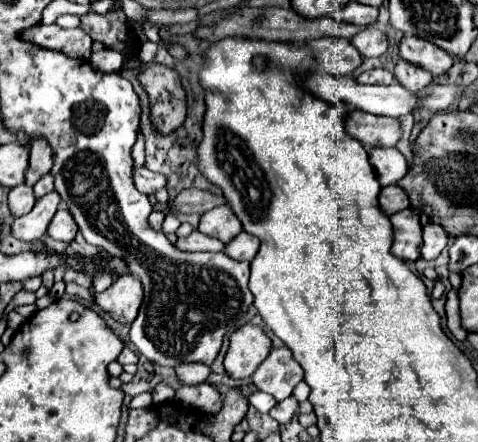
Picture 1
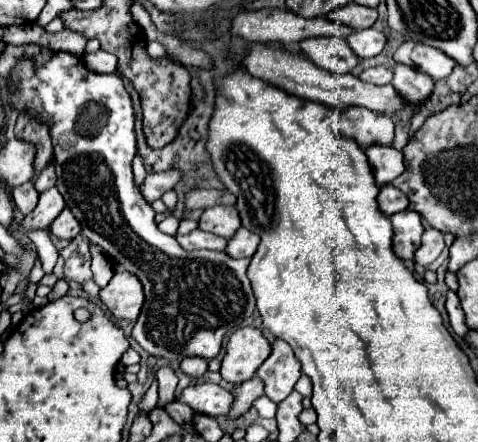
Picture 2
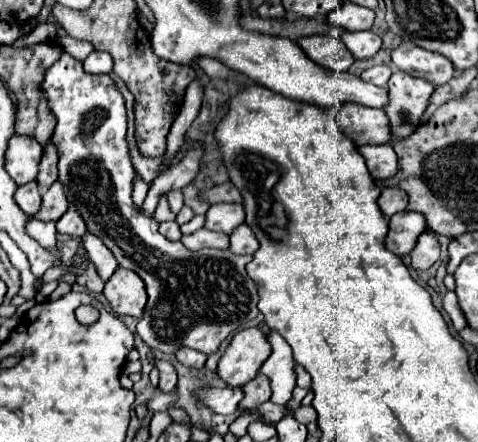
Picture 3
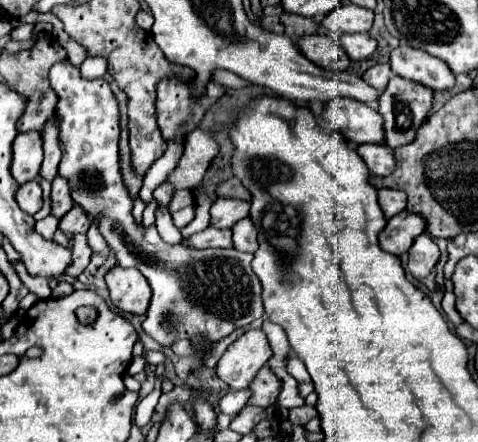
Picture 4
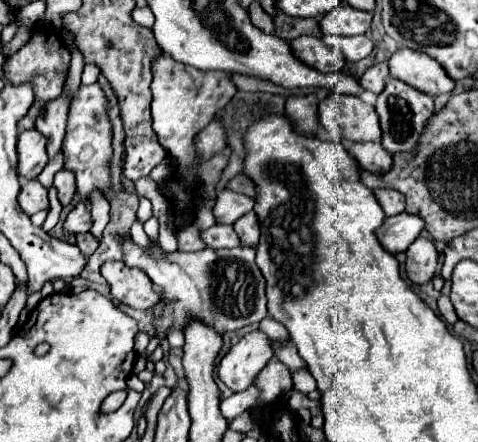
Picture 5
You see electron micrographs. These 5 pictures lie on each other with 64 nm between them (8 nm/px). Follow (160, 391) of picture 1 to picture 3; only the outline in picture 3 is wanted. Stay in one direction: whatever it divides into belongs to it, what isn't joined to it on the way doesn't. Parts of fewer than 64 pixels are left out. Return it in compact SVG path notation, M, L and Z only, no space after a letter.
M156 359L155 366L159 371L158 388L162 390L162 392L172 392L178 382L175 368L168 361L162 359Z

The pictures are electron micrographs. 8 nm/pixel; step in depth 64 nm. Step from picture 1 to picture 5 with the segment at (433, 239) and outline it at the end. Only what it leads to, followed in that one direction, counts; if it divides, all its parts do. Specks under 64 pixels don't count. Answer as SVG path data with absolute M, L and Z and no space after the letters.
M418 236L406 250L406 276L416 284L426 284L436 274L438 252L432 240Z

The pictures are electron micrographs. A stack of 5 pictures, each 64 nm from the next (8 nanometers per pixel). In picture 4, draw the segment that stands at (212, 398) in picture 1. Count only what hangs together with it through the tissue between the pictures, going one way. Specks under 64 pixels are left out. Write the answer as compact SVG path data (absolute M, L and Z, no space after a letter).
M244 388L244 390L230 390L228 394L224 394L224 396L218 400L218 410L220 410L222 414L236 416L236 414L246 406L248 396L250 396L248 388Z

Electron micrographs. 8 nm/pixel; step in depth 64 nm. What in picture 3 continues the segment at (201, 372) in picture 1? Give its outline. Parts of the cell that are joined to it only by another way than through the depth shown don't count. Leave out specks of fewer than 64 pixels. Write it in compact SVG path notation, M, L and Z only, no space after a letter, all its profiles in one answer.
M182 348L182 352L176 354L176 358L178 358L180 364L184 364L184 366L188 366L188 368L196 368L196 370L204 368L204 364L206 364L206 356L204 356L202 352L196 352L196 350L186 350L186 348Z

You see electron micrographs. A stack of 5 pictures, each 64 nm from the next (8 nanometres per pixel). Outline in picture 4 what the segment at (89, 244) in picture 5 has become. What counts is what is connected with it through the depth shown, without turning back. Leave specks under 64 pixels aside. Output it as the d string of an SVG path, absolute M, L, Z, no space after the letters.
M78 234L72 238L72 262L68 264L68 268L64 270L64 276L72 276L78 278L80 272L88 266L90 262L90 248L86 238L78 238Z

